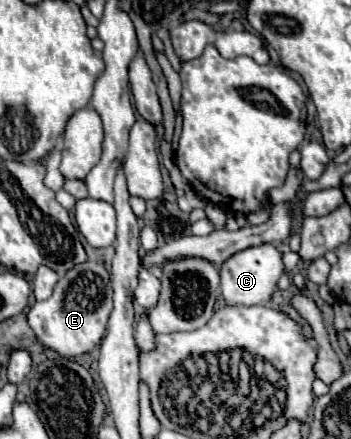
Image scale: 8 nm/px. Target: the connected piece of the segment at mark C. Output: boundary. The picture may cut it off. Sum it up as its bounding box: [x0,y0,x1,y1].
[220,244,282,306]

